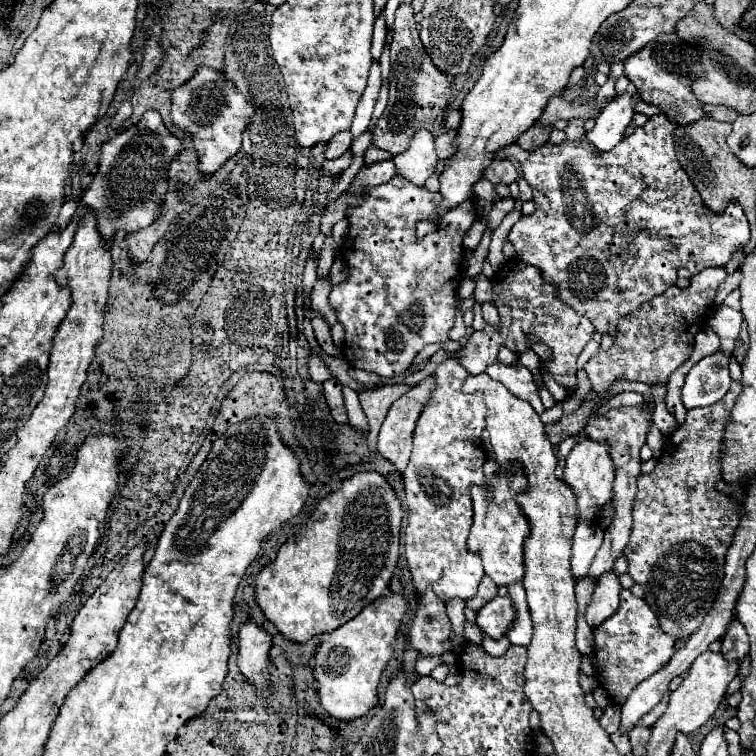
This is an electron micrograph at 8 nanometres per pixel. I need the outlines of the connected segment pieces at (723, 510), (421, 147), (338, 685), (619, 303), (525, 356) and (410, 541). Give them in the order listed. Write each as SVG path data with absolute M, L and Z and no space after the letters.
M734 381L732 389L716 405L690 409L684 425L680 425L672 433L670 443L664 443L664 457L658 459L654 471L644 473L638 479L638 493L632 507L632 533L624 549L628 575L638 585L642 585L644 601L656 613L662 629L674 639L690 637L700 627L700 621L704 621L708 609L712 607L712 601L716 599L720 581L724 577L726 553L742 517L742 503L714 489L714 483L720 479L720 443L724 427L740 391L742 385Z
M426 129L414 133L406 151L394 157L396 175L412 181L414 185L424 185L424 181L434 173L436 167L436 151L434 151L434 135Z
M384 595L368 605L360 615L332 631L320 643L314 655L314 679L324 711L340 721L352 721L366 715L378 705L380 675L394 653L396 631L408 609L408 601L400 595Z
M664 113L660 115L654 115L644 127L636 127L636 131L632 135L626 135L624 141L620 141L620 145L616 145L612 151L608 153L600 153L600 149L596 149L586 137L582 139L576 139L576 141L562 141L558 145L554 143L544 143L542 147L534 149L534 151L524 151L519 145L506 146L496 153L498 159L504 159L509 155L514 155L520 163L520 171L522 171L522 177L530 183L532 191L534 191L534 203L536 203L536 211L532 215L522 215L520 221L510 229L508 233L508 241L514 245L516 249L516 255L518 259L522 259L524 263L530 263L534 267L540 269L542 277L544 279L550 279L556 289L558 289L558 297L568 303L570 307L574 307L580 315L586 315L592 325L596 327L596 331L600 333L610 333L612 337L616 337L616 325L618 325L618 319L632 313L636 307L640 307L644 301L650 301L652 297L656 297L658 293L664 293L664 289L672 287L676 283L676 277L678 277L678 269L686 268L694 276L704 269L704 267L724 267L736 249L742 249L748 241L748 235L750 235L750 227L748 227L748 221L746 221L746 215L744 211L740 209L740 205L732 203L728 205L728 209L722 213L722 215L716 215L716 213L708 213L708 207L704 205L704 201L700 201L700 195L696 193L694 185L688 181L688 175L684 173L684 169L680 169L680 163L676 159L676 153L674 153L674 127L676 123L672 123Z
M531 349L526 350L520 355L519 362L525 367L530 369L532 375L534 375L534 381L542 381L542 375L540 375L540 358Z
M448 357L436 367L436 383L418 417L412 455L404 471L408 507L404 537L408 569L418 593L432 587L444 603L454 597L474 597L478 583L484 577L482 561L478 553L468 551L466 537L472 525L470 487L486 483L482 471L486 453L482 451L480 441L486 427L486 405L480 401L480 395L462 393L462 383L466 377L466 369L454 357Z

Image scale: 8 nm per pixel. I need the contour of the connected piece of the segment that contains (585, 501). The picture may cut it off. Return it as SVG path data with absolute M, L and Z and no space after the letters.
M582 441L578 443L568 459L566 459L566 469L564 469L564 483L568 487L572 487L572 491L576 493L576 505L578 505L578 521L590 521L594 523L600 517L602 507L612 501L614 497L614 463L608 455L608 445L606 443L598 443L598 441Z

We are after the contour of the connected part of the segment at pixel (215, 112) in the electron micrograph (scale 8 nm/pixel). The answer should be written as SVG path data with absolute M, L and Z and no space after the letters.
M200 65L192 79L174 89L172 93L172 123L194 139L194 151L198 155L198 171L204 179L210 179L232 155L242 147L242 133L250 127L254 117L252 103L232 85L224 71Z

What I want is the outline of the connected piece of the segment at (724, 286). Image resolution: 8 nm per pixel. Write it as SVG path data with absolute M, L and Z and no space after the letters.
M740 268L736 269L731 275L728 275L717 290L717 294L714 299L714 305L720 306L723 304L723 300L734 289L739 288L740 281L742 279L742 273Z

